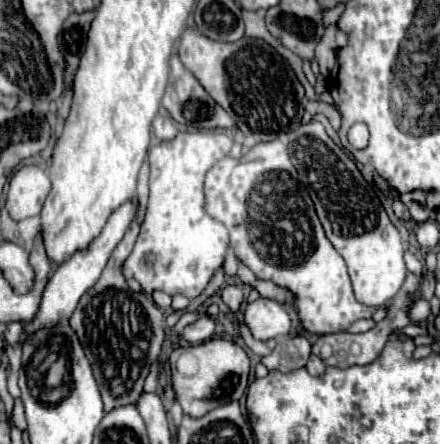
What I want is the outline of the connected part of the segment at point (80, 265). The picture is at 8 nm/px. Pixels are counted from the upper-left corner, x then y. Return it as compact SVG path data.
M133 199L125 201L119 209L115 209L111 213L111 217L107 219L103 231L99 233L99 237L95 237L95 241L87 247L87 249L79 249L75 251L67 261L63 261L55 273L51 275L47 287L45 287L45 293L43 293L43 299L41 299L41 309L39 309L39 315L27 325L27 331L35 331L35 329L41 329L41 327L49 327L49 325L55 325L59 323L59 315L65 313L65 315L71 315L79 303L79 299L83 297L83 293L87 293L87 289L91 289L95 285L95 281L99 281L111 253L115 251L115 247L119 245L119 241L123 239L123 235L127 233L127 229L131 227L131 221L135 221L135 213L137 213L137 207L133 203Z

